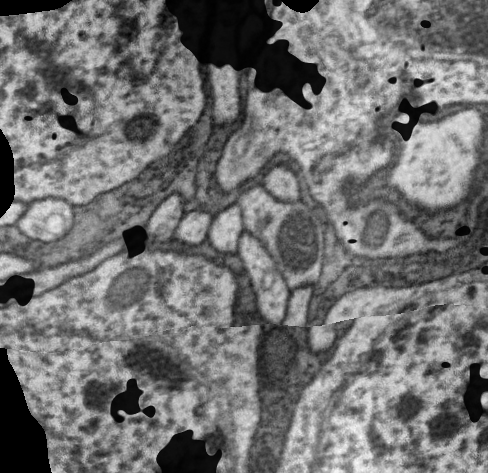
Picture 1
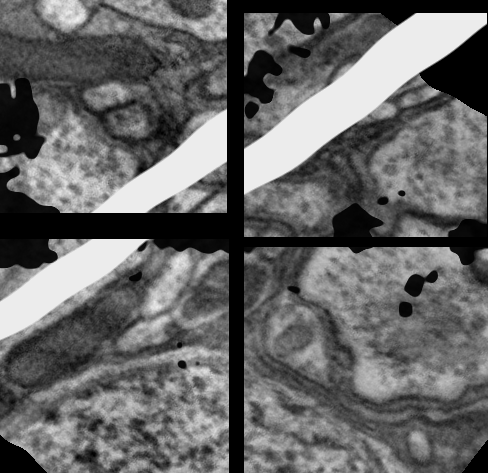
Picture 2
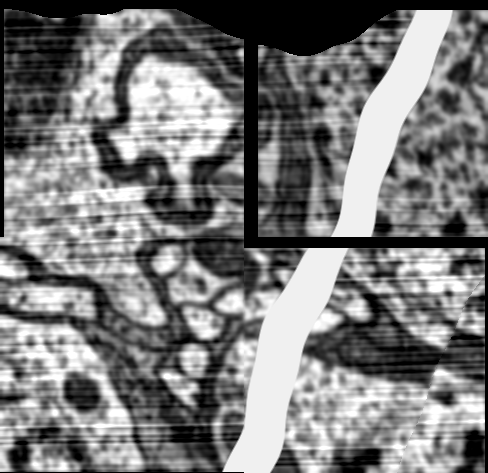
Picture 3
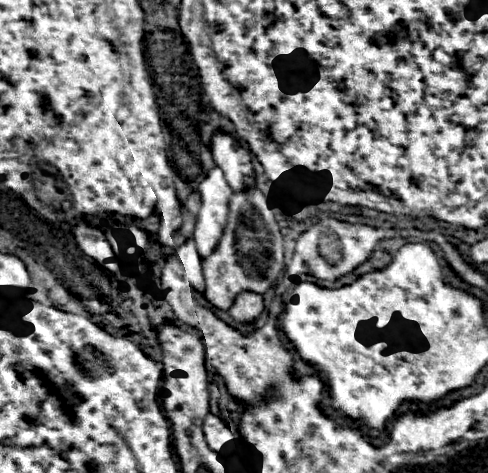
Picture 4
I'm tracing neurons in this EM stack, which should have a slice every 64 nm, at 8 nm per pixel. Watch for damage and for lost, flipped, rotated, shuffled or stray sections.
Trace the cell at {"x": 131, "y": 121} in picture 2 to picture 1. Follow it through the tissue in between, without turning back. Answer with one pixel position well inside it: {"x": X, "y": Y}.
{"x": 192, "y": 229}

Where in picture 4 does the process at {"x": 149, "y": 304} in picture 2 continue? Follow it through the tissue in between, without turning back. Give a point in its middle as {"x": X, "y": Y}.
{"x": 215, "y": 192}

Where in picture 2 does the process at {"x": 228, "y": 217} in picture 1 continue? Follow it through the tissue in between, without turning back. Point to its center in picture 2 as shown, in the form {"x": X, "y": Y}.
{"x": 184, "y": 199}

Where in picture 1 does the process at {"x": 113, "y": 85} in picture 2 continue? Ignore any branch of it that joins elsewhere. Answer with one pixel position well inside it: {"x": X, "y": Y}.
{"x": 162, "y": 226}

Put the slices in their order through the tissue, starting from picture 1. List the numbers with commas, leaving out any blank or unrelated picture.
1, 3, 4, 2

